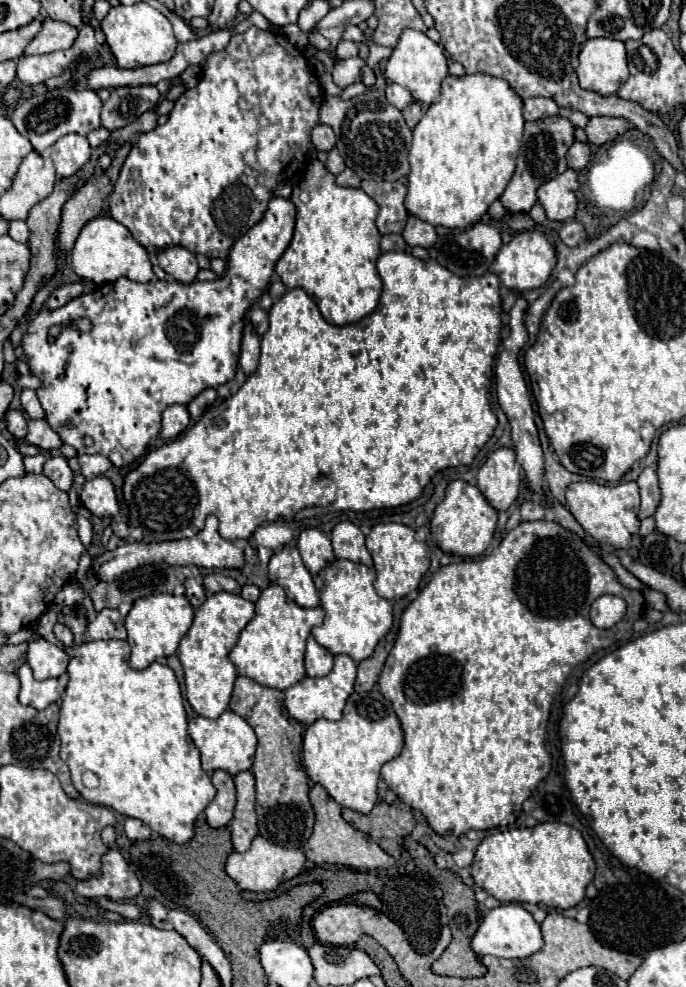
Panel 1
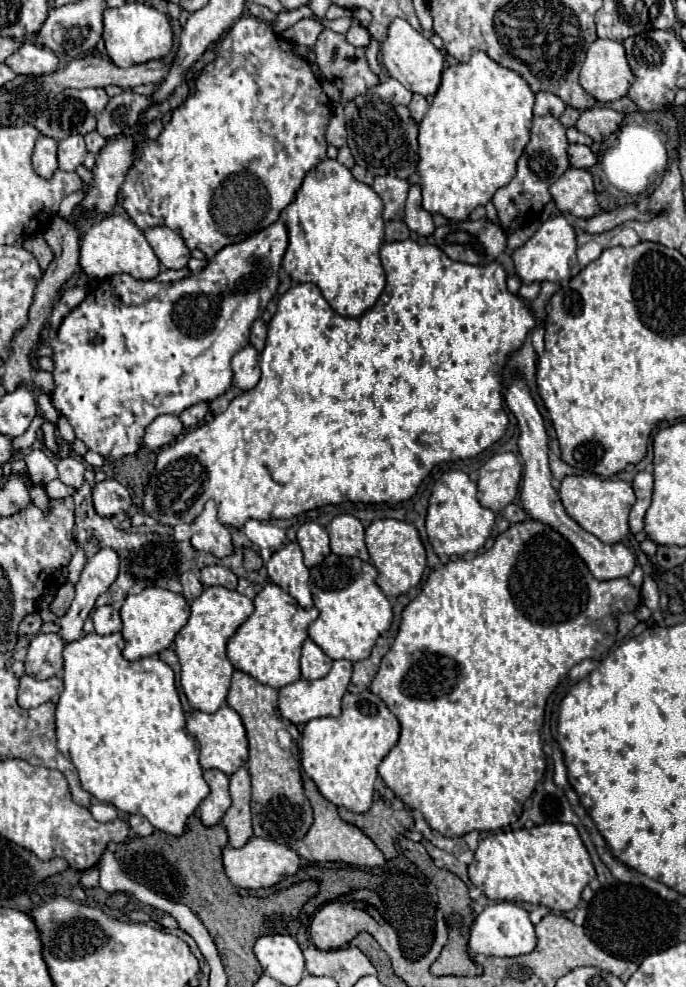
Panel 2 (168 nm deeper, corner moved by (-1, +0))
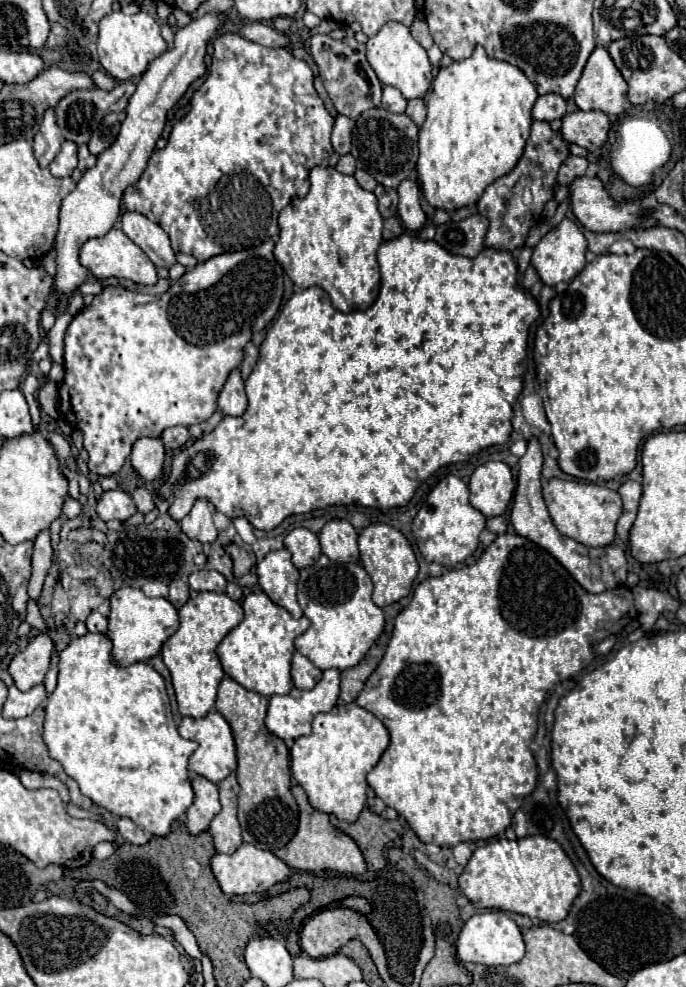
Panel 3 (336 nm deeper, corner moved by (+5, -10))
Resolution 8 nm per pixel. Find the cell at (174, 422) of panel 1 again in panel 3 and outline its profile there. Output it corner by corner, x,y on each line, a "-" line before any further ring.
140,438
132,448
132,468
148,482
164,478
164,444
160,438

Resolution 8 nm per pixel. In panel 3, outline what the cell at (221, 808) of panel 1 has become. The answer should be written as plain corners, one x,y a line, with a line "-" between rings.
192,776
192,788
194,788
194,802
186,810
188,818
186,826
190,834
200,834
208,830
212,818
220,812
218,788
204,776

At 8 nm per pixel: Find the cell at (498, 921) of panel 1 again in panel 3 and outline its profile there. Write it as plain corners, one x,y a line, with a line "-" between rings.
500,910
482,912
482,914
474,914
464,922
456,942
456,956
460,962
478,962
486,966
510,966
524,958
524,940
516,922
510,920
504,912

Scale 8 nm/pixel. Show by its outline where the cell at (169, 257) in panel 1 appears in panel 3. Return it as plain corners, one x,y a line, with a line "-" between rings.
124,212
120,220
124,234
136,246
140,246
156,266
170,268
172,264
176,264
176,254
170,246
170,238
156,222
148,220
140,212

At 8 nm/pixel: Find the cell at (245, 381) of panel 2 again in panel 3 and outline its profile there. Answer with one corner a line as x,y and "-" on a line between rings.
232,370
232,374
228,376
224,388
218,394
218,412
222,412
224,416
240,416
244,414
248,400
244,394
244,380
240,376
238,370

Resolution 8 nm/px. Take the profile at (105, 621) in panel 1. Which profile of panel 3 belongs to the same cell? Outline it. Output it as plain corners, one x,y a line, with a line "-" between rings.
92,612
88,618
86,618
86,626
90,632
100,632
104,634
108,630
108,618
102,616
100,612

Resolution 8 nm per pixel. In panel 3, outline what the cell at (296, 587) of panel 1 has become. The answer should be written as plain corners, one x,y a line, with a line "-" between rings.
276,550
266,554
256,564
258,584
272,602
286,608
294,618
302,618
302,610
296,600
298,568
290,562
288,550

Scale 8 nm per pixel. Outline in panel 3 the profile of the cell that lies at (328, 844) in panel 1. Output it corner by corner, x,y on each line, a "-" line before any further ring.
292,786
292,794
298,802
298,810
300,810
300,824
298,824
298,832
294,834
294,838
276,852
278,858
282,858
290,868
294,870
302,870
302,872
320,872
320,870
334,870
334,872
342,872
342,874
364,874
366,872
366,862
362,858
360,848
354,844
354,840
350,836
346,836
344,832
336,830
330,820
328,814
318,812
310,806
306,792
302,790
302,786

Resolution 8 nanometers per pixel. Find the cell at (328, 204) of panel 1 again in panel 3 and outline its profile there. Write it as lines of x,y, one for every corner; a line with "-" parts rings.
312,168
310,170
310,190
304,198
292,198
290,206
280,212
280,238
274,248
276,260
282,264
286,274
298,288
320,286
324,288
332,304
340,312
354,312
368,308
380,290
380,268
376,260
376,250
382,244
382,224
384,218
378,212
378,202
374,192
360,188
354,176
340,174
336,168

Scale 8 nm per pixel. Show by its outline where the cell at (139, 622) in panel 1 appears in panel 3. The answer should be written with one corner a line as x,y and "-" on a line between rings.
120,588
110,596
108,638
112,640
112,660
118,666
130,666
134,662
146,662
156,656
162,644
178,630
178,612
166,598
148,598
138,588

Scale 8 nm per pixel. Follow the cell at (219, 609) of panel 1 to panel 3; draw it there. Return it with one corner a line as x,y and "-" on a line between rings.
192,590
190,600
178,610
178,614
180,614
180,626
164,642
162,660
170,670
180,714
190,718
204,718
204,714
214,710
216,690
220,680
224,678
222,664
216,656
216,646
230,630
234,630
242,622
244,610
242,604
232,600
228,594

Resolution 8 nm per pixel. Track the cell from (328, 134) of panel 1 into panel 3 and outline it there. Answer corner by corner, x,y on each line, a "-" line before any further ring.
338,116
332,130
332,146
340,156
344,156
350,152
350,144
352,144
352,122
346,116

